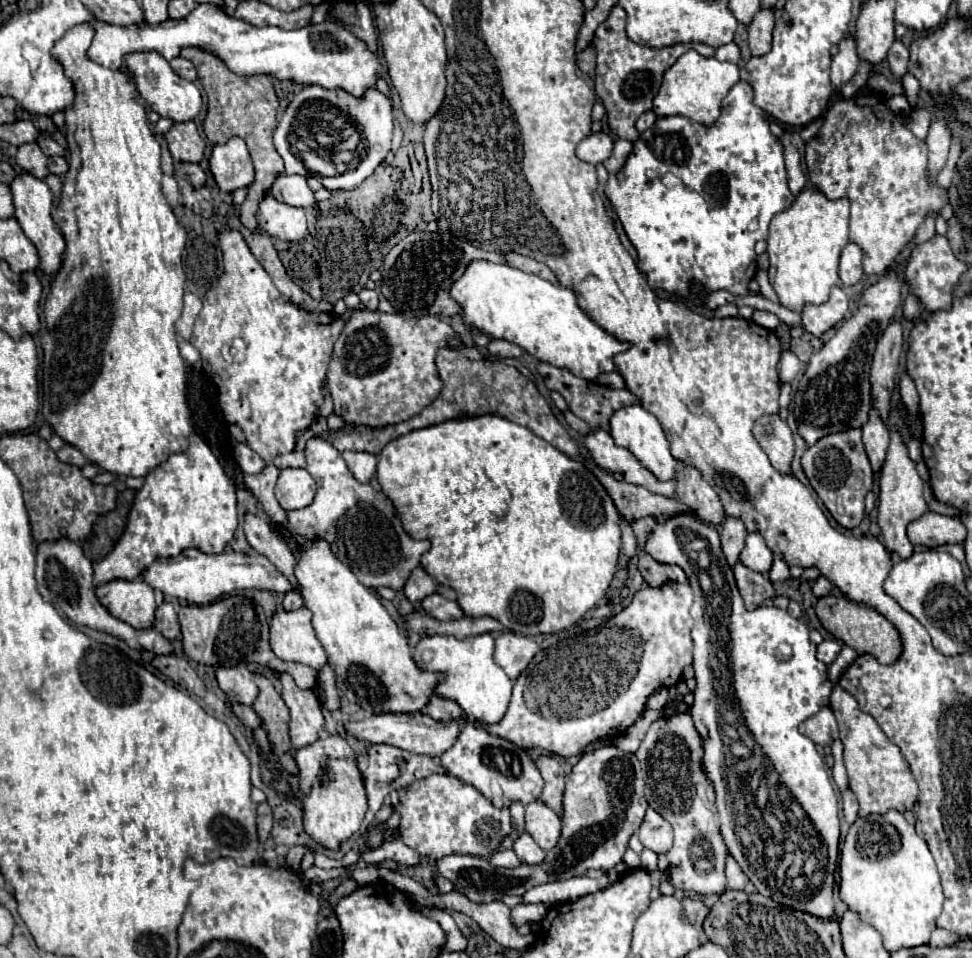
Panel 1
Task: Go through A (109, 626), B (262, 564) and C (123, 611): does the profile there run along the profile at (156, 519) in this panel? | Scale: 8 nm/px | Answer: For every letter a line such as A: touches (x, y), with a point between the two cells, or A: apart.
A: touches (93, 575)
B: touches (181, 552)
C: touches (118, 578)

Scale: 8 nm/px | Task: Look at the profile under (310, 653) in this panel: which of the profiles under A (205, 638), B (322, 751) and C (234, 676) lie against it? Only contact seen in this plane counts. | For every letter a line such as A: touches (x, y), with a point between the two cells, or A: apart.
A: touches (282, 658)
B: apart
C: apart

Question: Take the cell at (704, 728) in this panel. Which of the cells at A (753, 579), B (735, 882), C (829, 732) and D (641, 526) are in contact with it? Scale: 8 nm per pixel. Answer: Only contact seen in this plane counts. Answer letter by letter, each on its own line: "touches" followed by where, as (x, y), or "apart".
A: touches (741, 595)
B: touches (739, 866)
C: touches (805, 720)
D: touches (649, 532)

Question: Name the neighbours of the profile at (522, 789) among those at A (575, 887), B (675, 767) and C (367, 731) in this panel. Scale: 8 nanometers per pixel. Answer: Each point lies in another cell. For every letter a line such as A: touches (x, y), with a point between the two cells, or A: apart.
A: apart
B: apart
C: touches (454, 742)

